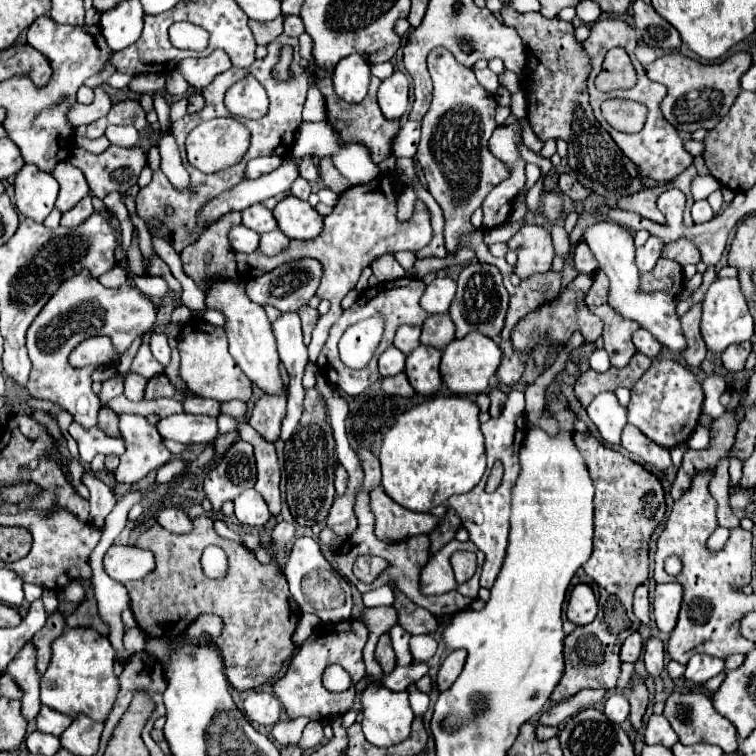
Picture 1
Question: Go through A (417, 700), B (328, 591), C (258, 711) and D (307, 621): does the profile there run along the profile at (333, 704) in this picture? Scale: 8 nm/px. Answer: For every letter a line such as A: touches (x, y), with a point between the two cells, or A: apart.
A: apart
B: touches (335, 622)
C: touches (277, 697)
D: touches (308, 636)

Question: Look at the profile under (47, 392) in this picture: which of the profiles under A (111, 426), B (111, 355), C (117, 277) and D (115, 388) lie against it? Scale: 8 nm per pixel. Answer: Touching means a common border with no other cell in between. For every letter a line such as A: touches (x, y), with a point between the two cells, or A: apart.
A: touches (97, 416)
B: touches (83, 341)
C: touches (110, 287)
D: touches (98, 400)

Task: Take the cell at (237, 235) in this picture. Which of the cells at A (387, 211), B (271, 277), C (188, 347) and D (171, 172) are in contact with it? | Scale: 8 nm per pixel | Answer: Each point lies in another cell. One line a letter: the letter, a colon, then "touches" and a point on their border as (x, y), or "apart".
A: touches (247, 253)
B: apart
C: apart
D: apart

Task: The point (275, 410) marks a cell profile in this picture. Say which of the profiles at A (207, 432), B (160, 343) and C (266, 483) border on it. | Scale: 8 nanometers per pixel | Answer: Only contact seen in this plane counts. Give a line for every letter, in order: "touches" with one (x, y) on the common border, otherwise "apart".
A: apart
B: apart
C: touches (259, 433)

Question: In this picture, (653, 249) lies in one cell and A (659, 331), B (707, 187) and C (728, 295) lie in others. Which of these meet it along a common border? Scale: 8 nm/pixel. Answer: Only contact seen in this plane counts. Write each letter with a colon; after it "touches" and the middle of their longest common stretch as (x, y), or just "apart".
A: touches (635, 260)
B: apart
C: apart

